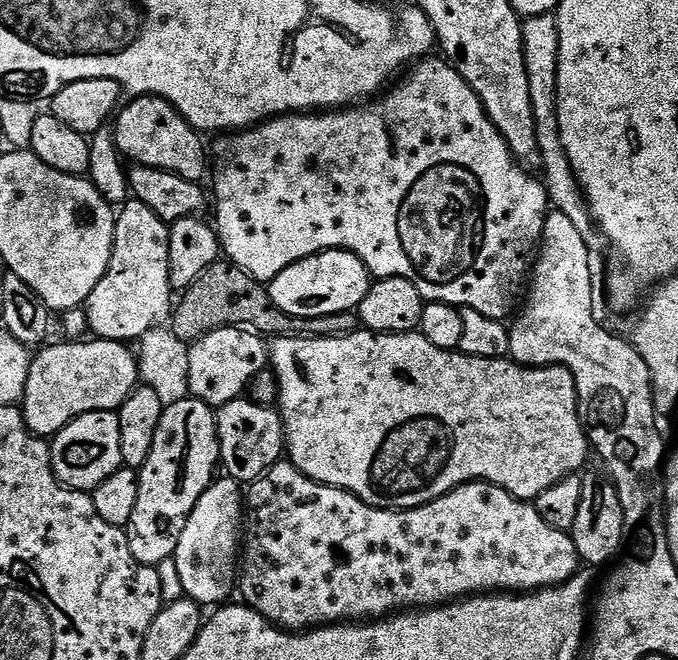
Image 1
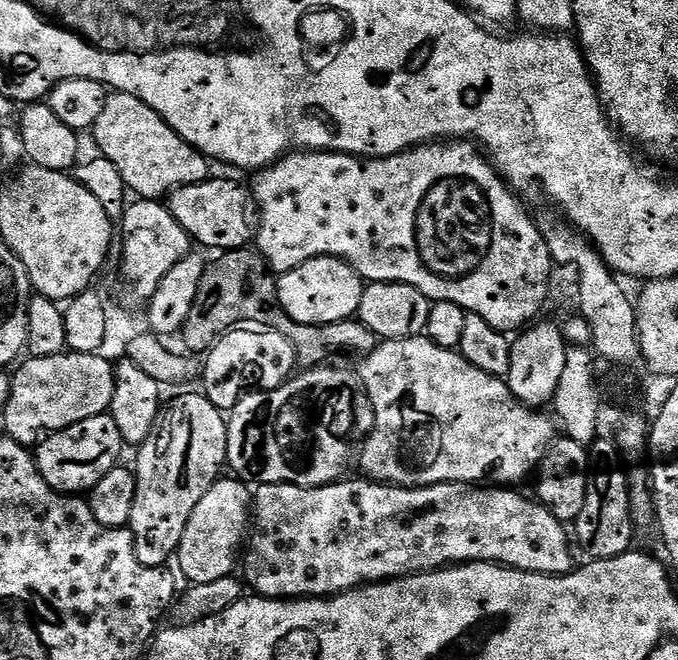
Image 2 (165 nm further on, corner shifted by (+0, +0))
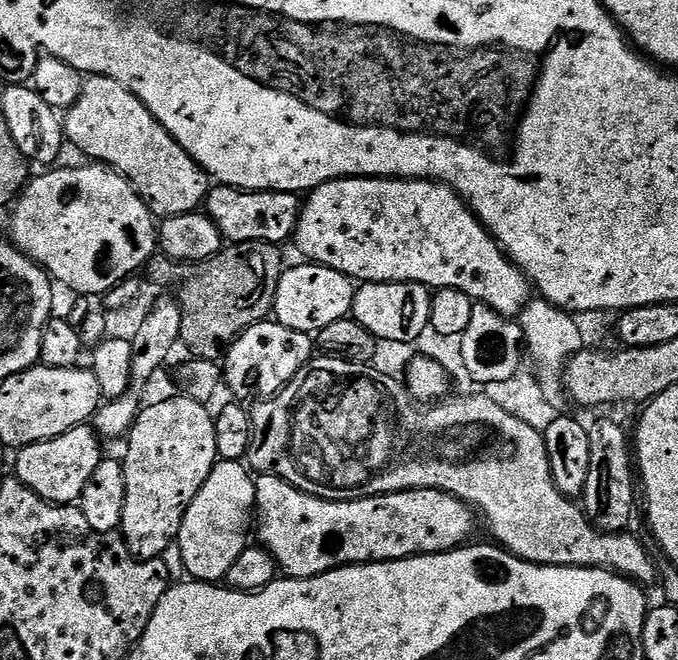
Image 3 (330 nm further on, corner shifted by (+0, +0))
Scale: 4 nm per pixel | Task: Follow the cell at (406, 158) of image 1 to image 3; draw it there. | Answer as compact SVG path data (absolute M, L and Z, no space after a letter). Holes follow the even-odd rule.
M348 176L345 180L331 180L322 186L313 188L307 193L300 210L300 221L296 227L294 245L301 252L305 261L321 264L327 268L338 270L353 282L367 282L381 284L382 282L406 282L407 284L425 284L430 290L438 288L457 288L466 293L476 304L489 304L498 314L509 318L519 317L529 304L534 289L527 276L511 263L504 254L503 248L496 243L496 239L489 234L484 223L476 217L476 213L465 204L464 199L443 182L435 180L398 180L391 176Z

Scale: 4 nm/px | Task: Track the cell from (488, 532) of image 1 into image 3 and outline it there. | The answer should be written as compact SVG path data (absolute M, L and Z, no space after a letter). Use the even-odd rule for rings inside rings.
M261 475L256 483L256 506L255 519L258 521L258 530L260 526L259 543L268 549L270 555L276 559L277 569L285 577L301 580L302 578L310 578L318 574L326 574L335 568L346 568L349 564L381 564L387 560L405 560L407 556L432 556L435 552L450 552L454 548L467 545L469 543L468 535L476 528L476 520L478 524L478 516L473 509L468 507L464 500L459 500L457 496L446 494L442 490L434 490L433 488L419 488L418 490L406 490L405 492L391 492L385 496L371 496L370 498L362 498L361 500L323 500L317 496L306 494L302 490L298 490L294 485L288 484L282 478L277 476Z

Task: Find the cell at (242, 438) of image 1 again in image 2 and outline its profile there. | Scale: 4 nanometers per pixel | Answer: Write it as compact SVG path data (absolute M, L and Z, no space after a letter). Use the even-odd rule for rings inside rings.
M321 366L301 371L284 381L280 387L272 392L263 390L252 390L240 397L238 403L232 407L228 422L228 459L227 467L233 468L235 475L241 481L252 486L262 484L297 484L303 488L321 488L327 484L335 484L337 480L345 475L348 468L348 455L355 453L358 446L363 445L368 433L374 430L374 406L368 400L368 395L364 389L364 383L360 381L359 375L355 371L347 372L344 368L332 368L333 366Z

